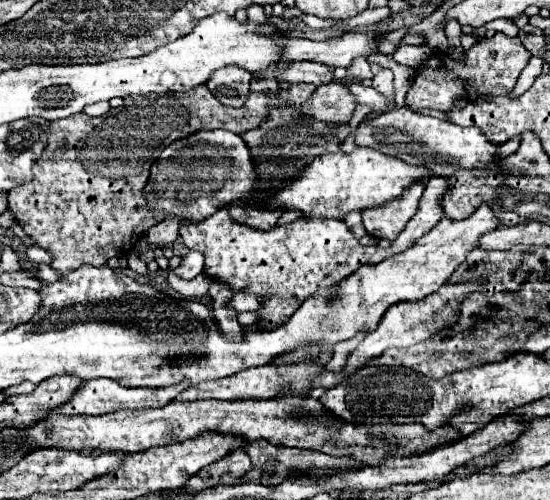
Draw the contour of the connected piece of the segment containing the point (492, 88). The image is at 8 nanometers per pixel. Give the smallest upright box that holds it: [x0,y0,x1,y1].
[406,33,532,111]

